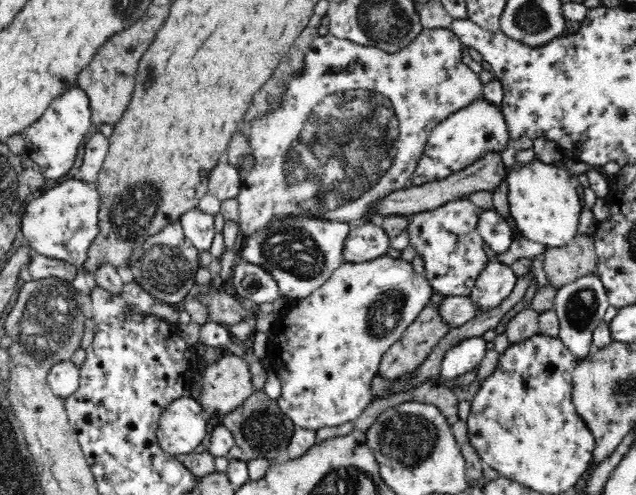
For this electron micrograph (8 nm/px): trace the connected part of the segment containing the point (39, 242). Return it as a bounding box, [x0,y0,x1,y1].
[20,178,101,295]

